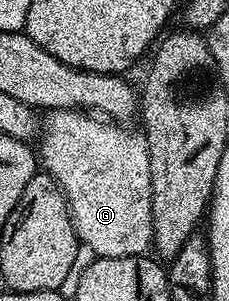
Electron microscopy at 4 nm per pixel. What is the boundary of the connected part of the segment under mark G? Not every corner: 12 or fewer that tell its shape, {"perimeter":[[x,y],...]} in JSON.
{"perimeter":[[52,109],[37,157],[95,257],[153,245],[146,137]]}

